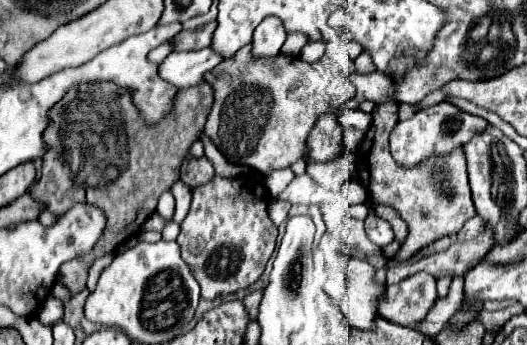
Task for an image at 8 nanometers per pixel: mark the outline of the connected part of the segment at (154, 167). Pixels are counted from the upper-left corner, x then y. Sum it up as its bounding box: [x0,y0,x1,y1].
[30,82,214,296]

